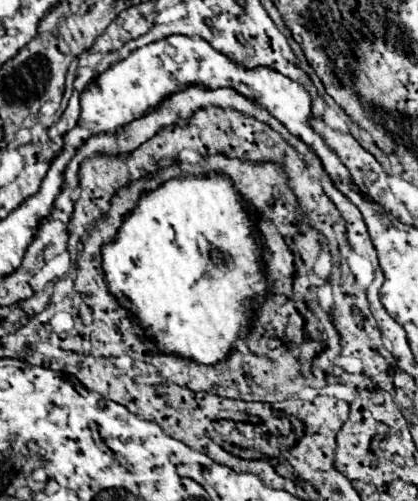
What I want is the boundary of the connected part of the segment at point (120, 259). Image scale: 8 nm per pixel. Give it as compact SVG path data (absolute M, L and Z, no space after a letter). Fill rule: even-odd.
M215 175L215 179L171 179L157 191L145 193L137 203L137 209L125 217L115 241L103 245L103 271L107 275L109 291L119 299L129 301L129 307L135 309L131 313L141 319L147 329L147 337L153 337L155 343L159 343L159 351L175 351L177 355L187 355L187 359L195 359L197 363L217 363L231 353L231 343L239 339L243 327L249 327L251 313L257 309L271 285L267 279L263 279L265 267L259 263L259 251L255 251L255 243L247 239L247 219L243 219L243 211L239 211L239 195L231 191L231 179L225 175Z

